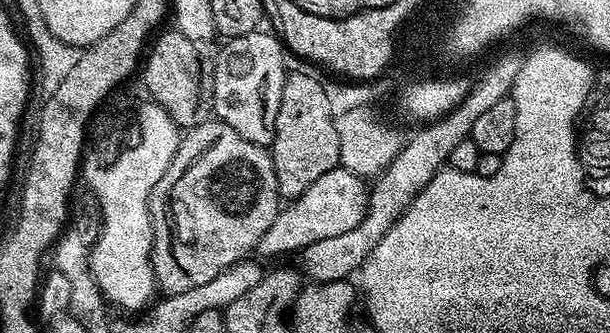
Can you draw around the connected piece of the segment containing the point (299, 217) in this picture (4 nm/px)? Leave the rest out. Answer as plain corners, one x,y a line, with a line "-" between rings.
341,165
329,169
329,173
317,177
317,181
313,181
313,185
305,189
305,193
280,206
277,217
273,217
273,225
269,225
265,233
261,233
258,254
283,255
286,251
298,253
313,245
313,241
349,233
349,229
357,229
361,225
361,221
367,216
368,206
369,187
358,170
350,171

